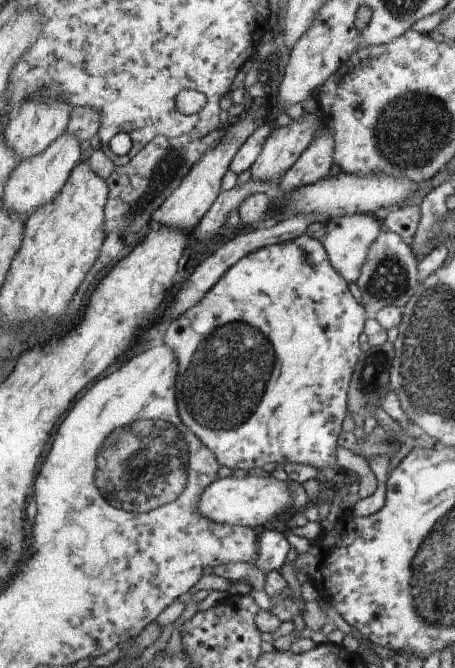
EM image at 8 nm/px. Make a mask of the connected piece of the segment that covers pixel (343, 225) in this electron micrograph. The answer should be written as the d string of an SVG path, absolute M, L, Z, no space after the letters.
M370 214L345 215L332 218L326 224L326 235L322 242L328 250L330 261L347 282L357 282L365 261L368 260L370 246L385 230L383 222Z

